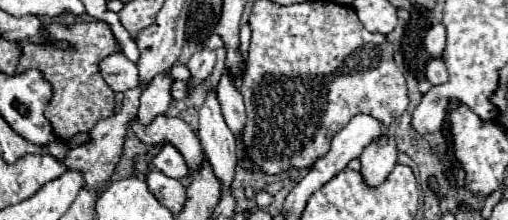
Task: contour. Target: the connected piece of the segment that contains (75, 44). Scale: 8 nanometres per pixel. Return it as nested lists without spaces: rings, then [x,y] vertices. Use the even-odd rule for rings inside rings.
[[[52,22],[44,24],[44,30],[50,36],[50,42],[20,44],[22,58],[16,72],[24,72],[26,68],[38,68],[52,84],[54,96],[48,102],[44,116],[50,120],[56,138],[68,142],[80,132],[90,132],[98,120],[114,114],[114,92],[100,76],[100,60],[104,60],[104,56],[110,56],[112,52],[122,52],[122,46],[112,34],[110,24],[106,22],[78,22],[72,26]],[[56,42],[68,42],[70,48],[62,50],[56,46]]]

